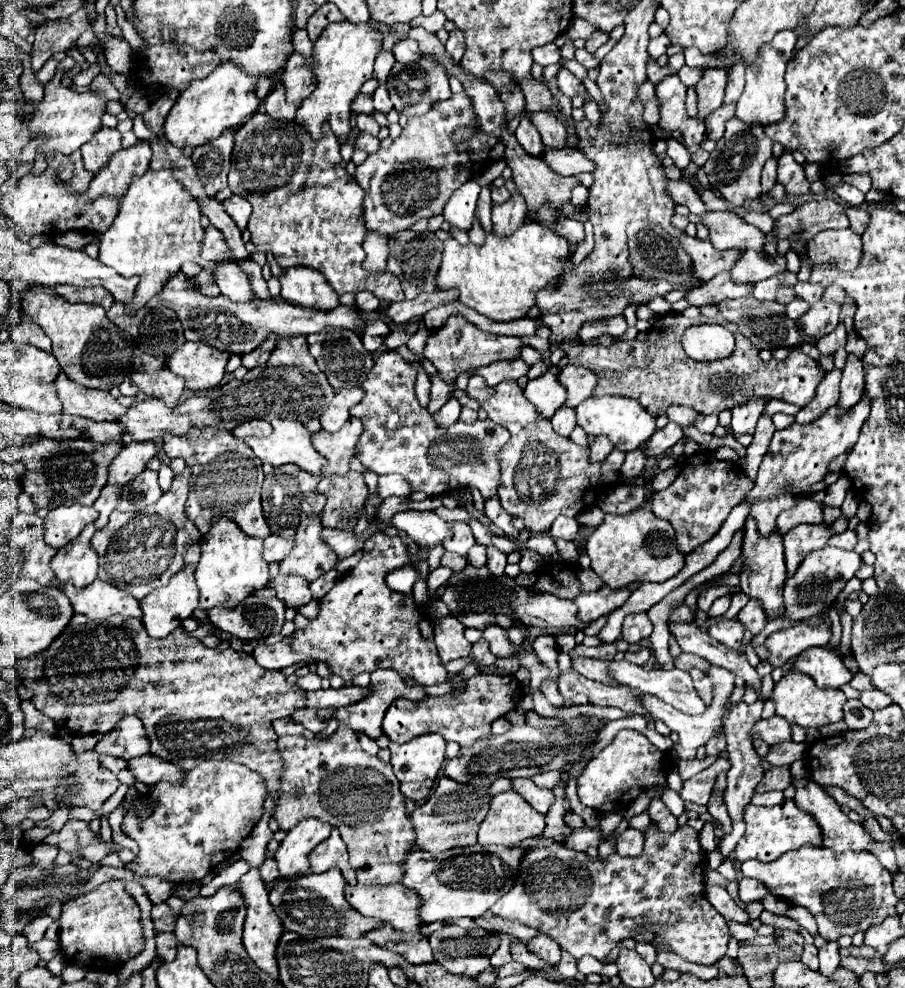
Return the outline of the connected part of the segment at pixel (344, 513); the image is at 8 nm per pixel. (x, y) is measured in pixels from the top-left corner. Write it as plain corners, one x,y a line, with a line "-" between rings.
348,471
344,475
324,477
318,491
326,495
324,525
336,529
354,529
358,513
366,501
366,483
362,473

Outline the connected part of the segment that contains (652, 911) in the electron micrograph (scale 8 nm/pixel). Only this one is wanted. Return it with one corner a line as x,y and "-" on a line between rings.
654,821
642,833
646,843
640,857
610,855
608,859
590,859
544,837
524,839
518,879
490,911
544,931
574,959
592,955
604,961
616,943
632,937
652,945
670,945
684,961
714,965
726,955
730,933
726,919
704,895
706,851
700,847
698,859
698,833
688,825
674,833
660,833

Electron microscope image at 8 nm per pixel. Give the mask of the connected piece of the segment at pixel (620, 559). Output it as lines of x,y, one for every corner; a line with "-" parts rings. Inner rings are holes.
644,507
626,515
606,515
602,525
586,541
586,555
592,559
592,569
596,575
612,589
622,589
634,581
662,583
684,567
684,557
670,541
672,535
672,525
664,519
658,519
-
660,531
666,535
662,537

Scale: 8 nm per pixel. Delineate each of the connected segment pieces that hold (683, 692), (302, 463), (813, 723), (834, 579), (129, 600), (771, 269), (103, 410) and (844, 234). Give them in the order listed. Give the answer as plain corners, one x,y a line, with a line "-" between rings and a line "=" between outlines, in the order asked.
614,661
610,665
610,671
618,683
630,685
632,689
640,689
642,693
656,695
664,703
670,703
686,715
700,715
706,709
704,701
694,695
694,685
686,671
646,669
630,661
=
272,419
272,435
268,437
246,437
246,445
260,457
272,465
296,463
308,473
320,475
320,467
326,463
320,453
310,443
310,433
302,427
300,421
294,419
=
790,671
776,683
772,699
776,701
776,715
800,727
820,727
842,719
842,707
844,707
846,695
840,689
820,689
808,675
=
824,547
808,553
808,557
800,563
796,573
786,579
784,585
784,613
778,617
788,623
808,621
816,615
820,615
824,609
828,609
834,599
840,595
844,585
856,575
856,571
862,565
862,557
852,549
838,549
838,547
=
96,579
84,589
76,589
72,583
66,583
64,593
72,601
76,613
82,613
96,621
104,621
116,613
124,617
142,617
140,603
128,591
114,587
102,579
=
768,233
766,241
768,241
766,253
774,259
774,263
764,261
756,251
750,249
750,251
742,253
740,261
736,261
736,265
730,269
730,277
734,283
754,285
762,279
768,279
768,277
774,277
776,273
786,271
786,259
776,253
776,237
772,233
=
66,373
56,377
56,393
62,401
62,413
80,415
92,421
116,421
116,417
126,413
126,407
122,407
108,391
84,389
74,381
68,381
=
826,229
808,241
806,255
814,263
822,263
830,257
838,261
840,271
852,271
862,257
862,239
852,229

